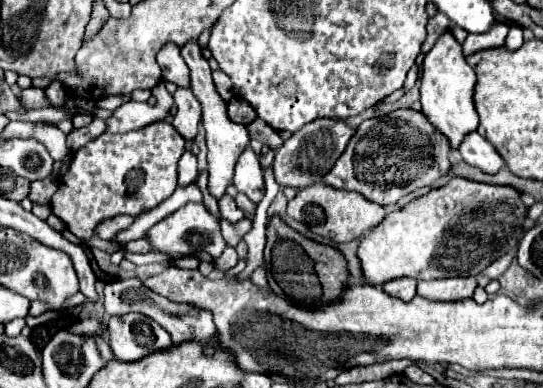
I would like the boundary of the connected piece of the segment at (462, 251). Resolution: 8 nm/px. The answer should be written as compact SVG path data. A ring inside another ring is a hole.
M451 178L443 188L437 188L437 190L431 190L429 194L417 198L417 200L411 200L405 208L401 210L395 210L391 214L387 214L383 218L383 222L379 222L369 234L365 234L361 238L361 244L357 248L357 258L359 258L359 264L361 264L361 272L363 272L363 278L367 284L371 286L381 286L389 280L395 280L395 278L403 278L403 276L409 276L409 278L415 278L415 280L435 280L435 278L451 278L451 276L477 276L479 272L483 272L491 262L495 262L497 258L501 258L503 254L507 254L509 250L513 250L523 234L523 222L527 222L527 206L523 202L523 196L513 190L513 188L507 188L507 186L483 186L483 184L477 184L477 182L469 182L469 180L463 180L463 178Z

